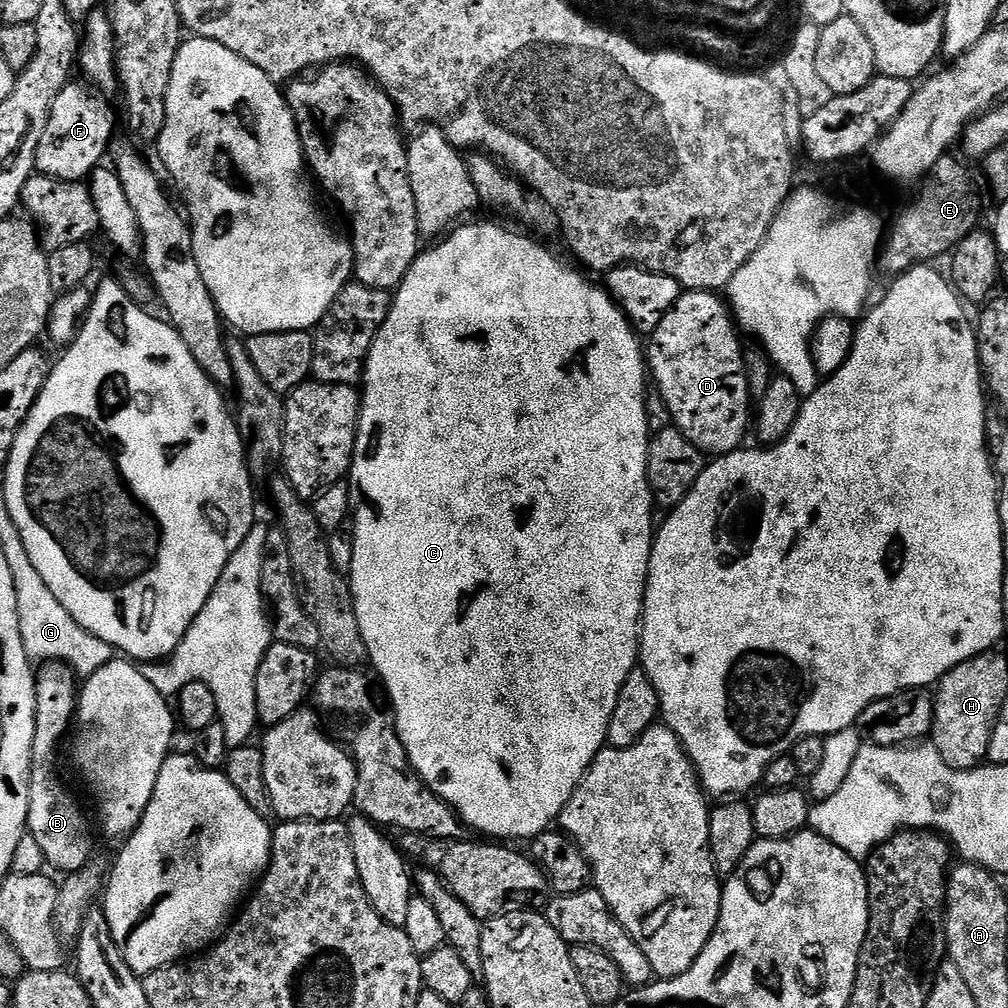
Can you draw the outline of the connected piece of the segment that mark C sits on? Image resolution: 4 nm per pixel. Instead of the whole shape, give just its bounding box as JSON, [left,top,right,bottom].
[346,220,654,842]

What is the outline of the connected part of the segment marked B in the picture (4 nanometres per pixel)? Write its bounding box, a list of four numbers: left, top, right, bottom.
[26,662,94,874]

